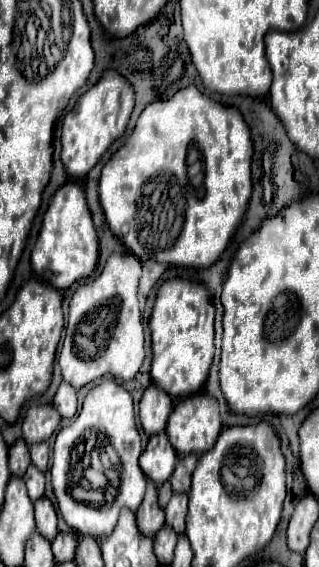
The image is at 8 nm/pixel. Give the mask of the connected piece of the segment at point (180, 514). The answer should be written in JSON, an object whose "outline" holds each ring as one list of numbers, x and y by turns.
{"outline":[[182,493,172,495,164,513,166,513,166,525,170,525,178,535,184,533,184,523,186,523,186,513,188,513,188,497]]}

